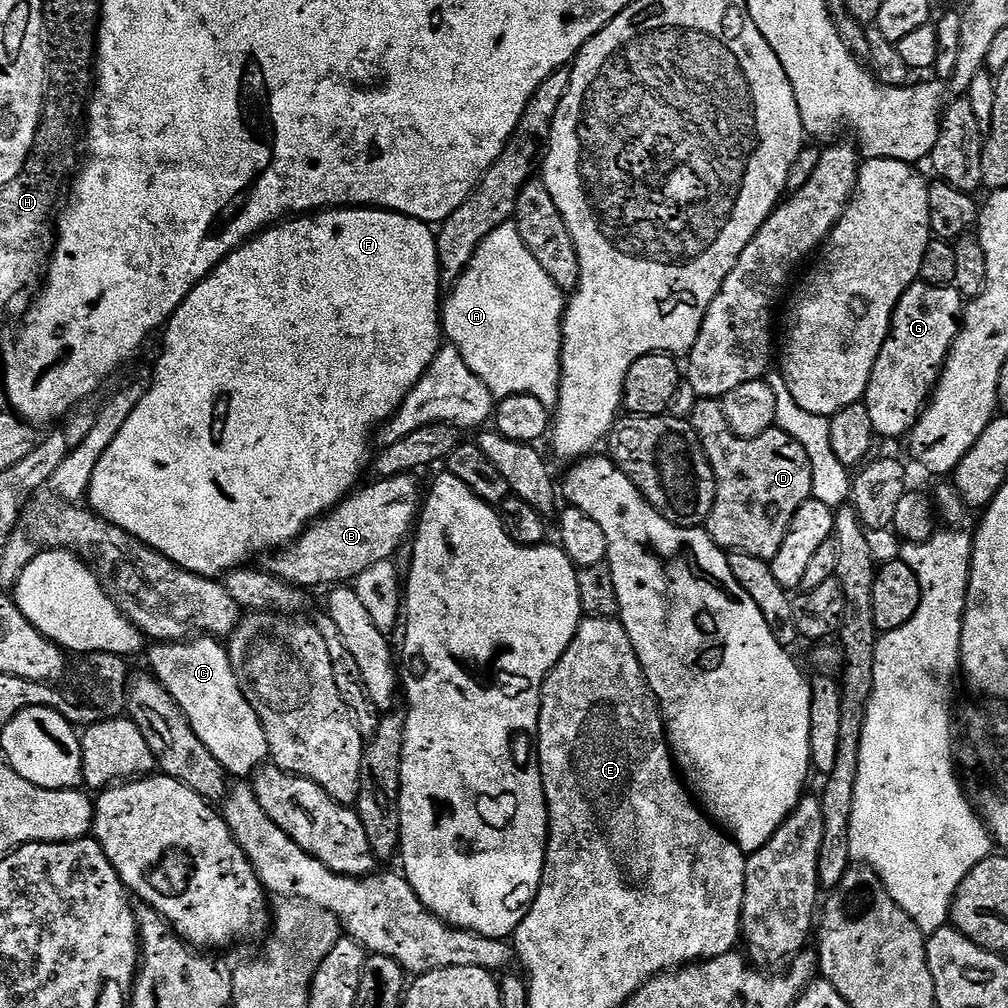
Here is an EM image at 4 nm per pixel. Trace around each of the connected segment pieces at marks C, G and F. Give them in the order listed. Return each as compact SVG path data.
M200 634L183 642L156 642L147 649L147 656L148 664L152 667L151 675L159 680L160 685L170 694L170 698L174 698L174 702L178 702L178 706L186 714L194 734L198 734L198 738L202 738L206 750L210 750L210 754L214 754L214 758L218 758L218 762L229 777L251 777L269 759L266 730L262 726L254 706L250 706L250 702L246 702L236 672L232 669L232 660L228 656L227 647L219 639Z
M915 282L903 289L900 293L900 301L892 310L892 328L888 331L886 342L882 350L877 354L874 362L874 370L868 379L868 389L864 392L863 404L866 410L870 410L870 422L874 422L874 430L877 437L900 436L907 437L916 424L916 419L924 411L933 388L940 380L940 371L944 369L944 363L948 361L948 351L956 341L956 335L960 332L960 326L964 319L966 301L955 287L939 288L933 284Z
M345 206L320 210L315 214L304 214L299 218L288 218L271 228L264 229L259 236L252 237L241 248L230 253L205 280L198 282L198 286L194 286L190 290L188 297L180 303L178 310L168 321L162 332L164 349L161 350L160 357L156 360L156 369L152 372L152 385L149 383L145 387L144 397L138 402L138 406L134 407L134 412L130 414L130 418L123 423L118 436L102 454L101 461L98 462L98 467L94 470L94 478L88 487L87 507L106 522L129 532L135 540L141 540L146 546L153 548L155 552L161 552L163 556L170 558L170 562L182 566L188 572L209 578L220 578L235 569L245 567L251 561L248 560L251 556L260 556L263 552L269 551L268 553L271 553L273 550L288 547L292 541L299 540L304 529L312 521L319 520L321 516L331 512L341 500L361 483L360 475L363 474L364 467L367 464L369 467L370 464L368 443L374 440L374 433L378 426L383 425L385 420L390 419L404 405L404 399L410 394L410 390L414 390L416 383L426 374L430 362L434 362L434 358L440 353L442 347L442 292L440 296L440 287L442 287L442 281L438 250L436 249L436 232L429 225L423 224L421 220L415 220L397 212L387 212L384 208L350 208Z

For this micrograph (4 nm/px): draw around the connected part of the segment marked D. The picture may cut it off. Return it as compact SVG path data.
M700 398L695 403L690 423L716 475L716 501L706 521L707 534L719 548L728 552L754 554L754 558L771 562L782 546L782 538L786 538L786 530L790 530L794 514L798 514L798 506L802 506L802 502L809 500L812 495L810 458L790 434L777 426L758 438L747 440L730 430L724 417L723 403L719 399Z

